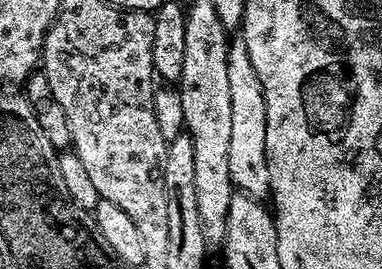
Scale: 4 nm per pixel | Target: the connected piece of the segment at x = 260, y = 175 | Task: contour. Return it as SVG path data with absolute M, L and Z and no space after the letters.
M243 35L231 37L226 70L230 77L231 103L230 178L243 195L264 198L269 195L270 186L266 158L266 102L262 82L258 82L258 74L254 74L254 62L250 62L250 54L246 54Z

